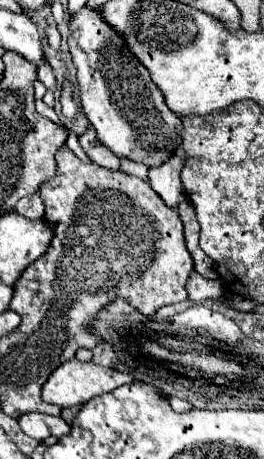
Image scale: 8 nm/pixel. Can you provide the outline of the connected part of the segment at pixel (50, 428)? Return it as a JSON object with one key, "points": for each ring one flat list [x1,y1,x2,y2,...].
{"points":[[25,413,17,421,19,421,23,433,37,441,43,441,51,435,63,437,71,429,61,417,51,417,51,415,41,415,41,413]]}

